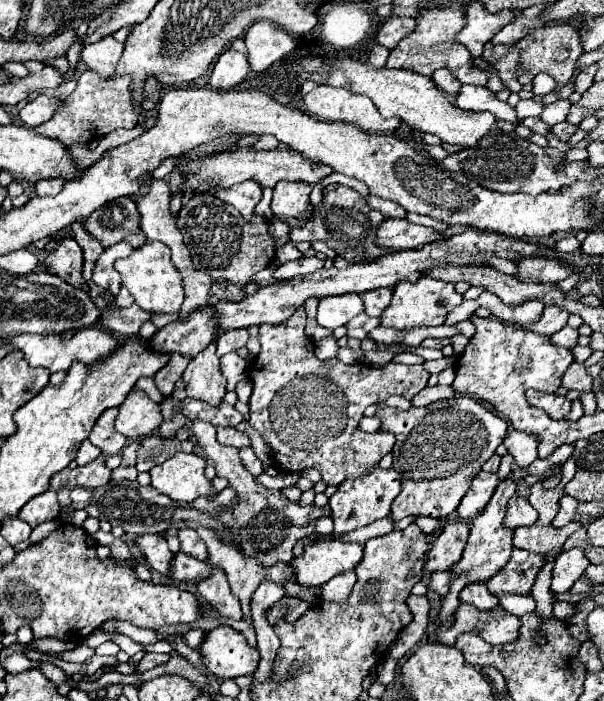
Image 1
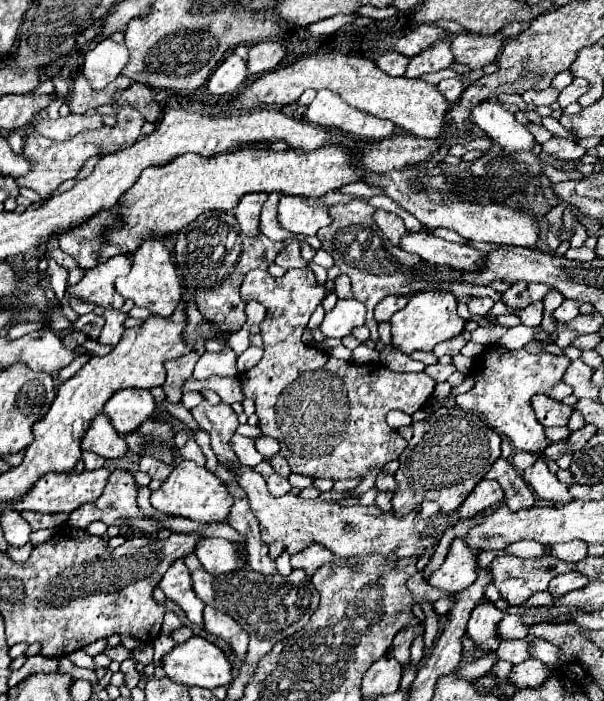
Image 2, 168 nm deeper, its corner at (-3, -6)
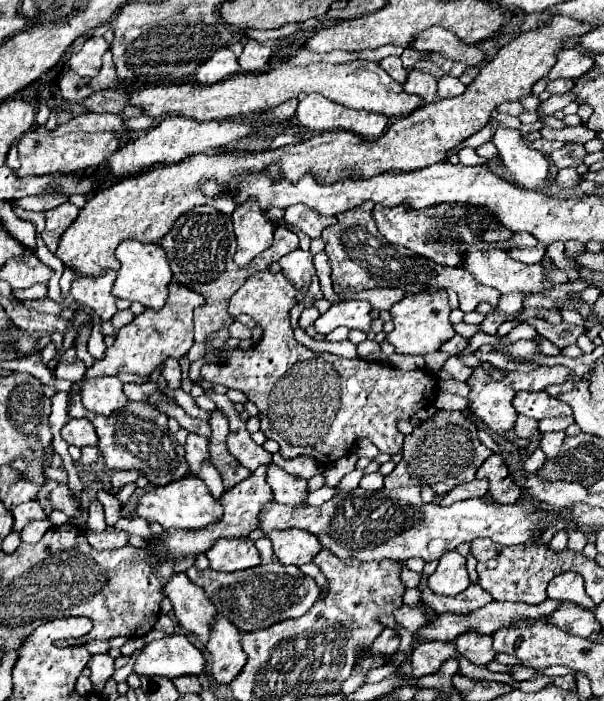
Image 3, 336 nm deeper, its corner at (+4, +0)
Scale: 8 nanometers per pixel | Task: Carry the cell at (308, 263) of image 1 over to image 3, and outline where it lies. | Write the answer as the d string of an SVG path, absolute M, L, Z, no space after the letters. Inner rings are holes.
M264 271L248 277L248 281L232 295L228 312L237 317L250 315L262 329L264 337L256 347L230 349L224 361L208 361L202 365L202 379L220 383L224 387L242 391L260 411L262 431L268 439L280 445L286 459L306 455L322 465L332 465L346 455L354 441L368 437L380 451L390 455L402 449L404 435L396 429L400 419L410 419L418 407L434 403L436 379L422 371L400 371L388 363L364 361L360 357L342 359L332 353L314 353L294 339L290 325L290 307L296 305L298 289L284 277L284 273ZM280 419L288 427L296 427L304 439L292 443L280 431Z

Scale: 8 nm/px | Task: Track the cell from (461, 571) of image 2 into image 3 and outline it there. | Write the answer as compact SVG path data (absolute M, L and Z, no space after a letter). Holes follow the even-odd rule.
M446 551L438 563L436 573L430 577L430 589L438 595L458 595L468 589L470 577L466 559L458 551Z

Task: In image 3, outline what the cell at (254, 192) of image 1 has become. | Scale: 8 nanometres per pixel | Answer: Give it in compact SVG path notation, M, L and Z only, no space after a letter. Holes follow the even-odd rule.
M256 201L244 203L244 207L236 207L234 215L234 235L236 235L236 255L234 263L238 267L248 265L256 255L272 245L274 227L268 223L264 213L256 207Z

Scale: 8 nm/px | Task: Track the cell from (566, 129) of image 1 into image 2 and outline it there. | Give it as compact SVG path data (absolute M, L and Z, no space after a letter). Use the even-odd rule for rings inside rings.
M551 137L541 147L543 147L543 151L551 153L557 159L575 159L575 161L579 161L587 153L585 147L581 147L575 139L569 139L569 137Z

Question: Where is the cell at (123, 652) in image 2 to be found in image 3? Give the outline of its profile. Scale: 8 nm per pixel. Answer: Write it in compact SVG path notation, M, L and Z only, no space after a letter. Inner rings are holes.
M132 637L120 648L120 652L123 656L130 656L135 650L142 649L144 645L143 637Z

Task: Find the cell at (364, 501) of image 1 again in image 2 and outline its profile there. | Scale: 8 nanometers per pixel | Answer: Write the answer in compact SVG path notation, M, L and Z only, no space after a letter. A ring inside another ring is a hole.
M381 473L375 481L375 489L377 491L385 491L385 493L395 493L397 491L397 481L393 475L387 475L387 473Z

